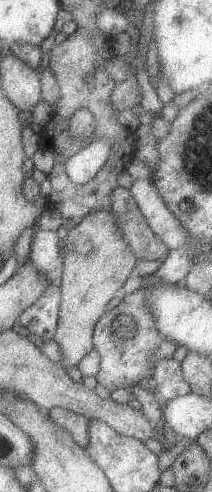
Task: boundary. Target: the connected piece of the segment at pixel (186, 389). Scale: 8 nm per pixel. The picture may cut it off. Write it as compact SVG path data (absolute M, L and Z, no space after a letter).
M164 358L153 367L154 381L156 389L162 402L173 400L174 398L185 396L191 391L190 384L186 381L181 361L175 358Z

